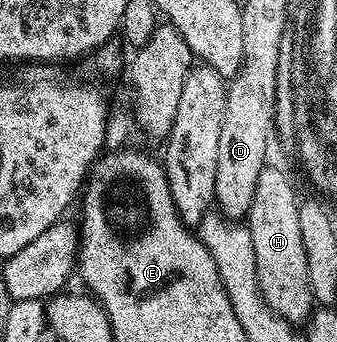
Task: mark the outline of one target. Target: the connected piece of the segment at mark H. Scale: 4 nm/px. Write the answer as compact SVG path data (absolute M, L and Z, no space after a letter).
M264 167L261 177L257 177L257 193L253 193L253 205L245 217L246 226L251 228L253 237L253 257L257 257L257 285L261 289L261 297L277 313L292 325L306 324L316 306L315 294L309 285L309 265L305 257L305 241L301 241L301 221L297 218L300 200L295 199L295 187L291 179L279 167Z

